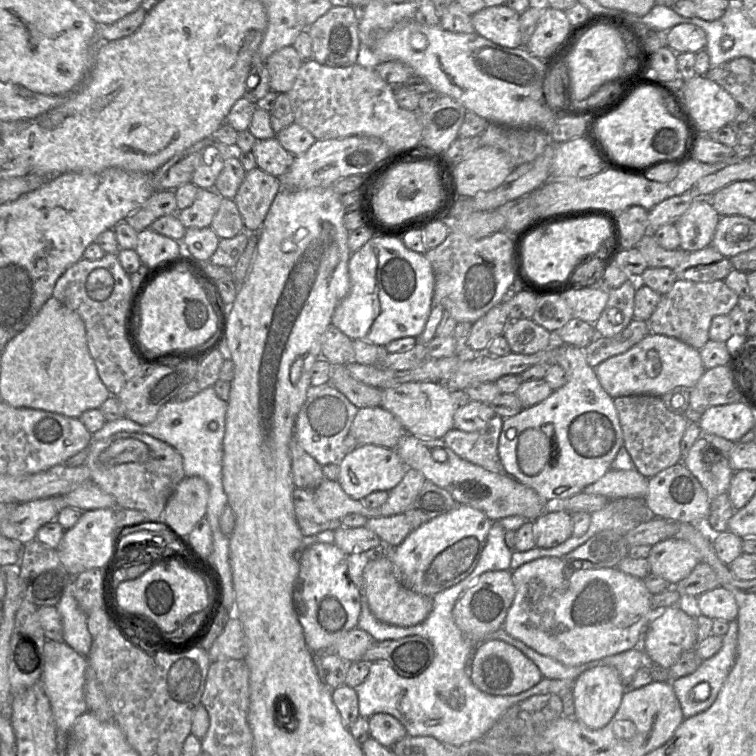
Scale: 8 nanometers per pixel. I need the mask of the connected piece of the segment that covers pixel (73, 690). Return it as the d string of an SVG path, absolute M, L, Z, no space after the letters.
M45 641L44 668L40 684L49 699L56 729L61 733L69 733L76 719L88 711L84 696L88 667L88 658L77 653L66 642Z

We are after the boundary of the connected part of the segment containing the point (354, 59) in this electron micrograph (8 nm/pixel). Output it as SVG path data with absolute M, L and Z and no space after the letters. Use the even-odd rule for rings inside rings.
M351 5L332 6L307 31L312 41L312 59L330 67L346 67L362 61L362 46L358 35L359 10Z

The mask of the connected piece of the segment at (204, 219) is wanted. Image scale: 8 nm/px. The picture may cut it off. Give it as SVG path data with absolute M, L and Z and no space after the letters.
M199 189L193 204L175 214L186 229L210 227L222 199L213 189Z

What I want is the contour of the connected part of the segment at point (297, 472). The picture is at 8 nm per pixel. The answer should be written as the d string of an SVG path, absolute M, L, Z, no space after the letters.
M295 436L289 442L289 450L295 487L316 488L324 479L322 466L301 447Z

